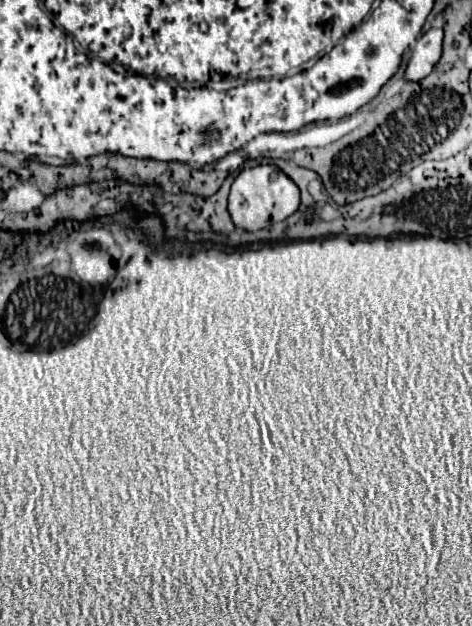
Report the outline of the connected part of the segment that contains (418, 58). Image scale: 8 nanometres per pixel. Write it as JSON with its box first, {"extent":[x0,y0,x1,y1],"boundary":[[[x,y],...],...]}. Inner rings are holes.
{"extent":[405,29,443,83],"boundary":[[[429,29],[417,39],[405,69],[407,81],[417,83],[433,71],[433,67],[441,57],[441,43],[443,43],[443,29]]]}

